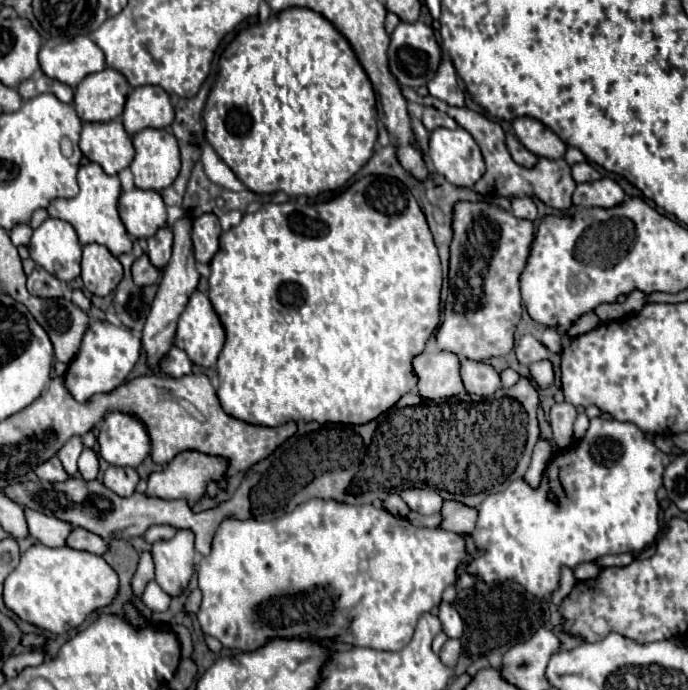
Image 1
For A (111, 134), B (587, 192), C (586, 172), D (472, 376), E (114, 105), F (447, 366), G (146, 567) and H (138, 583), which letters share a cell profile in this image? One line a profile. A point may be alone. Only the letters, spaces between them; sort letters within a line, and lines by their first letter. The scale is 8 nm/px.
A
B
C
D
E
F
G H

